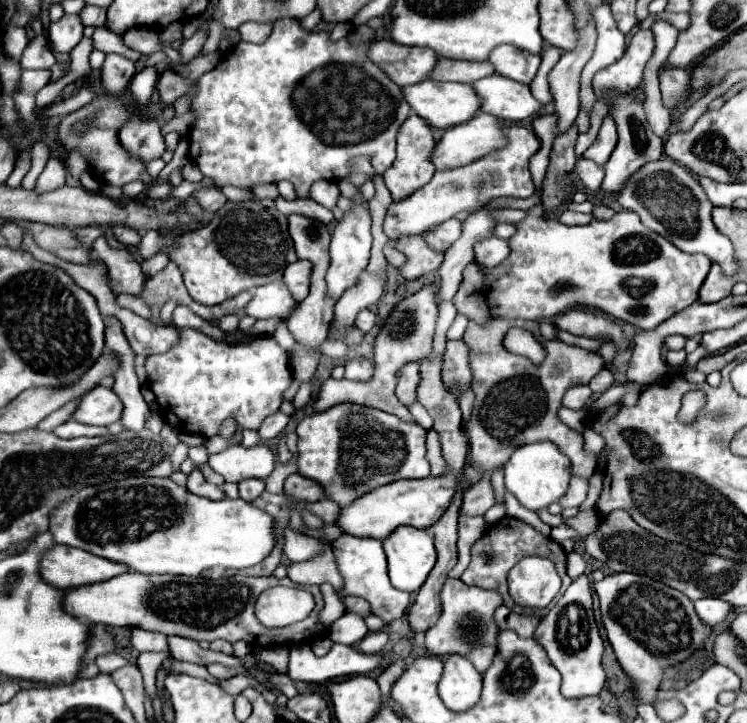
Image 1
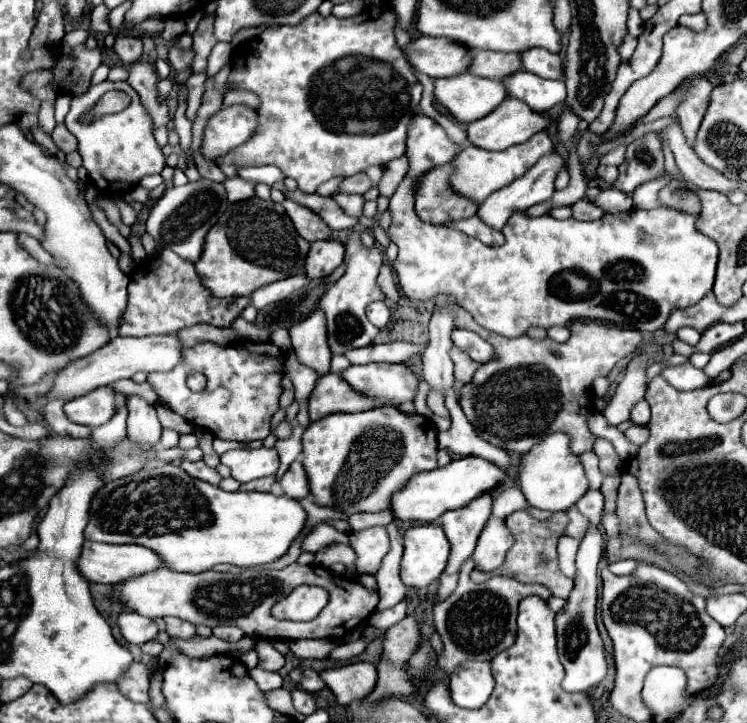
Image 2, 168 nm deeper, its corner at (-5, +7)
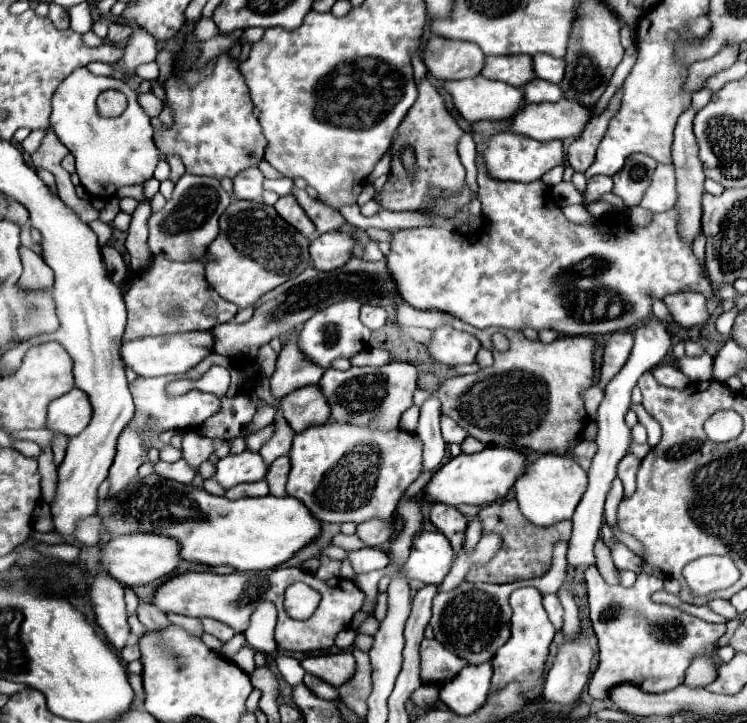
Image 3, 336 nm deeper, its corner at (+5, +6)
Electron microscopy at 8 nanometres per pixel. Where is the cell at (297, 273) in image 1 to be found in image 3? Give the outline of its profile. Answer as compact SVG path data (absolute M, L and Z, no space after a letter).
M326 232L314 238L310 244L310 256L314 260L314 266L322 272L330 272L336 268L342 268L352 256L354 256L354 244L356 240L348 232Z

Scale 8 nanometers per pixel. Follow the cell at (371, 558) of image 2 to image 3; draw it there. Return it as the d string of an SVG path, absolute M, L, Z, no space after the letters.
M370 518L366 522L360 522L356 526L356 534L360 536L360 540L364 540L364 544L368 546L380 546L384 542L388 542L394 534L394 520L380 520L380 518Z

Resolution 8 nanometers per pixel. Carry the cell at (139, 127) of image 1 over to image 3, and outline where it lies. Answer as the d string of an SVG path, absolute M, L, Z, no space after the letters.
M136 26L136 28L132 28L132 34L130 34L130 38L128 38L126 52L124 52L124 60L118 62L116 66L126 68L128 74L134 76L136 66L156 60L156 52L158 52L158 50L156 50L156 40L154 40L154 36L150 36L144 28Z

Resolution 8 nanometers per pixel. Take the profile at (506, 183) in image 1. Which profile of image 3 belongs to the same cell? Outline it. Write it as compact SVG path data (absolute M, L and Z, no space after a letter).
M500 132L492 138L482 138L480 134L476 134L474 140L476 140L478 154L484 156L484 162L488 166L490 174L498 180L518 180L518 182L538 180L544 172L548 172L550 168L560 166L564 162L564 150L562 150L560 140L538 142L534 138L528 138L522 134L510 134L510 132L504 132L504 136Z

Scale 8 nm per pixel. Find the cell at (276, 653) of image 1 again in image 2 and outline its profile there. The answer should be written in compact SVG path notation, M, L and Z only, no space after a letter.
M292 641L290 643L290 651L300 657L300 659L324 659L328 657L330 649L336 647L338 641Z

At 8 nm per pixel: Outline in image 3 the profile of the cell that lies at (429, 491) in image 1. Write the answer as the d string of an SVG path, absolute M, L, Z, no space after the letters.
M490 446L476 454L460 454L452 458L446 466L442 466L438 472L434 472L432 480L426 486L426 500L442 500L444 504L458 506L458 504L474 504L474 506L486 506L496 500L504 500L518 476L522 476L522 470L526 468L526 454L514 448L500 448Z

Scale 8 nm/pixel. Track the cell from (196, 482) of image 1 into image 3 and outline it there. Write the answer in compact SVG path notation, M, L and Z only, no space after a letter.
M156 460L152 462L152 468L158 476L166 478L166 480L174 480L174 482L182 482L182 484L188 484L192 478L194 478L194 470L186 464L186 460L178 460L178 462L162 462L162 460Z

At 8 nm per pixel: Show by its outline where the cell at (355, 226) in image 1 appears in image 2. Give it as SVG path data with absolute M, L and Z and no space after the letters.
M356 229L348 233L344 247L346 247L346 255L344 255L346 271L320 297L320 309L326 313L326 321L328 321L328 343L330 343L332 353L344 353L346 349L366 347L374 341L374 337L378 335L378 329L366 319L364 311L366 311L368 303L384 299L380 287L376 283L378 269L384 259L382 251L378 247L364 247L362 239L360 239L360 231L356 231Z

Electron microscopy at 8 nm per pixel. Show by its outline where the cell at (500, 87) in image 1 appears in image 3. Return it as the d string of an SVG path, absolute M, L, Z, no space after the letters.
M534 80L522 88L526 92L526 104L540 104L540 102L558 102L564 98L564 92L558 84L546 80Z

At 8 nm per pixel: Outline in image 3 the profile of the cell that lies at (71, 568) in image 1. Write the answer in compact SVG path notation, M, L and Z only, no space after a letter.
M146 532L122 534L122 536L116 536L114 540L110 540L110 544L106 544L106 548L84 546L80 550L80 560L86 562L90 572L98 572L98 568L106 568L110 572L110 576L118 578L118 582L122 582L122 584L128 584L128 586L152 584L152 582L172 574L178 568L180 544L174 538L162 536L162 534L146 534Z

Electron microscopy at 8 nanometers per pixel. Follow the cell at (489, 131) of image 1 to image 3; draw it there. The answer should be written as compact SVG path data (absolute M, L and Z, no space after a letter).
M562 98L554 104L526 104L518 116L512 116L512 134L524 134L540 142L572 140L582 134L594 110L576 100Z

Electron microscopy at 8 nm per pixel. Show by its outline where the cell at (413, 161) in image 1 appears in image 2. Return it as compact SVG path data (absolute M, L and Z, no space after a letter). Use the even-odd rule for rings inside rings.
M422 111L414 115L406 143L406 157L410 167L396 193L390 197L392 225L388 231L392 243L398 245L394 269L402 291L410 299L426 301L434 299L438 293L450 293L454 295L456 303L464 307L484 329L490 329L504 337L516 337L524 335L528 327L534 325L548 329L552 325L566 325L576 319L612 321L616 325L636 327L638 331L658 331L664 327L674 309L690 307L712 290L718 263L718 245L700 231L696 231L696 219L666 207L658 207L652 211L630 209L616 215L608 213L596 221L558 221L548 217L548 214L544 217L528 217L524 215L524 211L516 211L502 229L506 243L496 249L486 247L452 227L436 227L420 221L414 211L416 185L428 173L428 169L432 171L438 165L450 163L465 148L465 145L450 141L446 131ZM562 271L590 277L592 291L568 293L568 283L560 281L558 275Z

